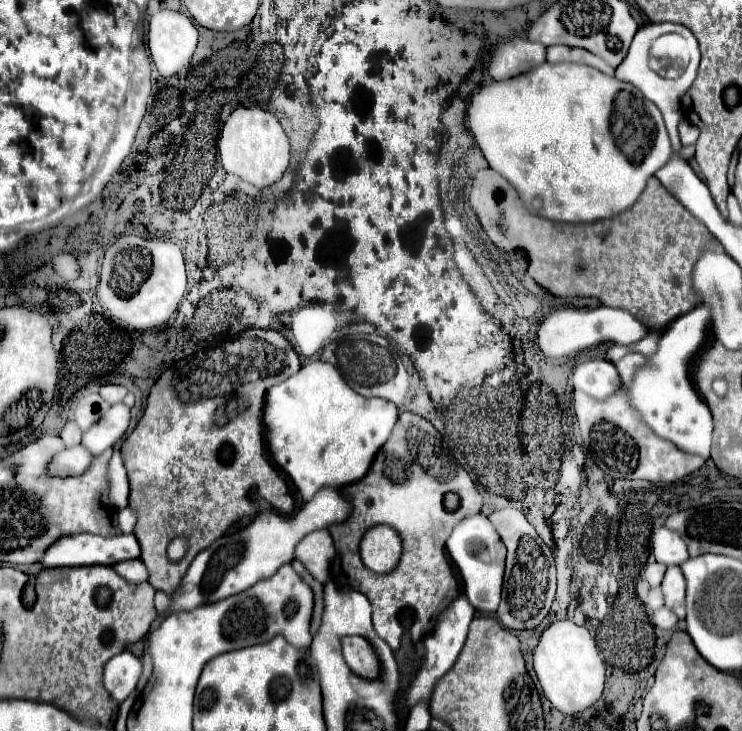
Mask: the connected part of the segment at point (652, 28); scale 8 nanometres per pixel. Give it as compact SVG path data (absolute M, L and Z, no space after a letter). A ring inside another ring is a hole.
M648 23L644 27L638 29L632 45L630 45L630 51L628 51L628 57L618 65L616 69L616 79L620 81L626 81L626 83L632 83L636 89L642 91L642 95L646 99L650 99L652 103L658 105L658 109L662 111L662 117L666 121L666 129L670 133L670 141L672 141L672 147L674 149L680 149L680 139L678 139L678 121L682 117L682 109L680 109L680 99L682 95L690 89L690 85L694 83L696 79L696 71L698 71L698 61L700 61L700 51L698 51L698 43L696 41L690 41L694 47L692 47L692 59L690 59L690 65L686 67L686 77L678 77L678 79L662 79L660 75L656 75L650 65L648 65L648 51L650 51L650 45L656 37L664 35L664 33L686 33L684 37L688 39L694 39L694 35L684 27L684 25L676 25L676 23Z

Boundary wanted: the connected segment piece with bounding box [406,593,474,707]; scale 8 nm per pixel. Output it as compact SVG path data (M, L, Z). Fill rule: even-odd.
M460 593L450 605L448 609L438 617L438 623L434 627L432 633L428 633L424 637L424 645L426 645L426 655L424 655L424 663L416 675L416 679L412 681L412 685L408 687L406 691L406 703L408 707L416 705L418 701L430 701L430 695L432 695L432 689L434 689L434 683L438 681L440 675L444 675L456 661L456 657L460 655L460 649L464 647L464 641L466 641L466 635L468 635L468 625L470 621L474 619L474 607L470 605L468 597L464 593Z

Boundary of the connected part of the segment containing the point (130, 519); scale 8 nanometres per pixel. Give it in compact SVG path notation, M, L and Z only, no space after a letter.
M130 507L118 511L118 525L120 525L122 533L130 533L136 525L136 513Z

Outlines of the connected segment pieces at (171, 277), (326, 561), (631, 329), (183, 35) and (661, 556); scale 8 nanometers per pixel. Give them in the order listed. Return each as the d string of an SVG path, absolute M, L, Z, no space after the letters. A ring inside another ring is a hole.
M122 235L106 249L102 273L100 273L98 297L100 297L102 305L108 305L108 311L116 319L124 321L126 325L130 325L138 331L148 331L148 329L156 329L156 327L166 325L168 319L174 315L184 291L186 291L186 271L184 271L182 251L178 245L174 245L170 241L160 241L160 239L132 241L130 235Z
M312 531L306 535L300 545L296 547L296 559L306 565L306 569L318 579L326 583L330 577L330 563L336 557L334 541L328 531Z
M606 305L588 309L588 311L582 311L576 307L560 307L542 321L542 325L536 331L536 341L546 357L560 359L606 341L612 341L618 345L632 345L632 343L638 343L646 333L648 329L624 309L606 307Z
M158 9L150 17L148 47L162 77L172 77L184 67L190 67L196 43L196 25L184 13Z
M666 527L656 529L650 541L652 541L652 553L658 563L680 565L688 559L684 539L678 533L672 533L672 529L666 529Z

